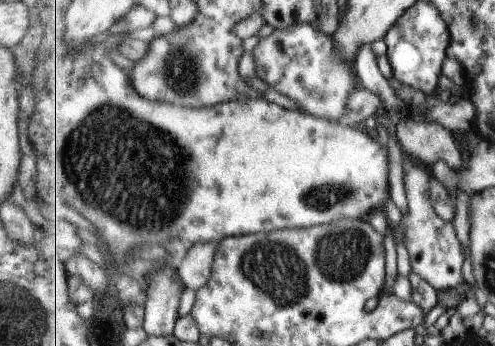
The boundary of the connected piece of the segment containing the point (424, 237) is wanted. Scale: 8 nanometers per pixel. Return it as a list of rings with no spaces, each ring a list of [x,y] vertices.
[[[419,166],[411,167],[409,172],[405,173],[404,183],[409,209],[401,218],[398,227],[402,231],[404,245],[411,258],[412,270],[439,293],[443,293],[466,284],[463,276],[465,250],[457,238],[453,224],[437,215],[429,193],[430,178]]]

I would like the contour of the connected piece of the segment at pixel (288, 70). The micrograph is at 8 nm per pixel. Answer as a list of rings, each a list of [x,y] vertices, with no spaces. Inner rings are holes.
[[[298,24],[275,29],[266,38],[261,38],[253,49],[256,61],[256,74],[270,88],[295,101],[306,113],[327,121],[341,121],[348,112],[348,97],[361,86],[354,62],[346,59],[340,46],[331,35],[321,32],[315,24]]]

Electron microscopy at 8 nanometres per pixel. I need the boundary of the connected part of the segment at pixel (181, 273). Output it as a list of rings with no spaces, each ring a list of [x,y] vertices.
[[[219,243],[193,245],[183,261],[178,262],[178,276],[186,288],[197,294],[209,283],[218,246]]]

